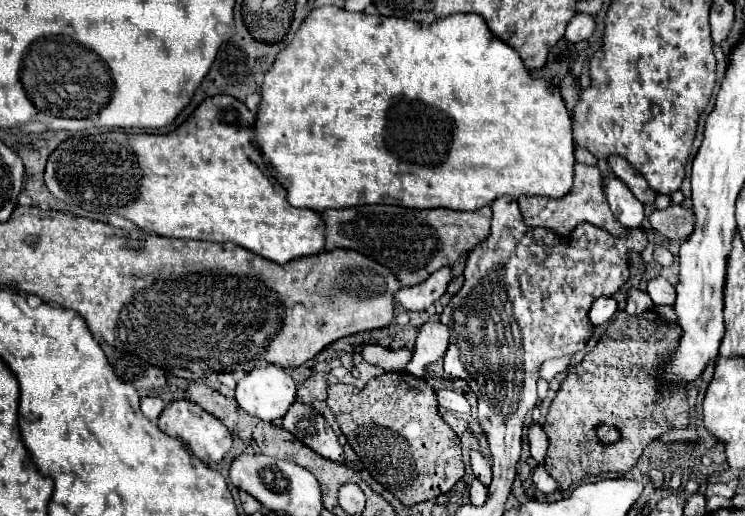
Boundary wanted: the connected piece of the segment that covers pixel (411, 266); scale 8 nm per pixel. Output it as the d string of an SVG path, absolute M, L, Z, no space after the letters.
M372 204L360 208L324 210L322 218L326 222L326 250L348 248L362 252L386 266L400 280L400 286L420 284L440 268L454 266L462 254L486 240L492 222L490 206L474 212L458 212L446 208L414 210L404 206Z

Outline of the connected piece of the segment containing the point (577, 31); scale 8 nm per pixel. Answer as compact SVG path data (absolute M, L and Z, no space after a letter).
M576 14L570 22L568 22L568 28L566 28L566 38L570 42L580 42L580 40L588 40L596 30L596 18L590 16L590 14Z

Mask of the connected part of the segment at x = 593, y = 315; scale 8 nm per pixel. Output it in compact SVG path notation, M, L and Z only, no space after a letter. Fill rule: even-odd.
M598 298L592 302L592 308L590 308L590 320L594 326L602 326L604 322L608 322L618 310L618 304L616 300L612 298Z

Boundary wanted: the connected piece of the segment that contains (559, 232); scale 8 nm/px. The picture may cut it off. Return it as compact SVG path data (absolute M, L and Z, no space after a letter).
M584 164L574 166L574 190L570 194L566 194L566 198L558 198L558 200L522 198L520 212L522 212L524 224L528 228L546 228L546 230L552 230L560 238L570 238L574 228L582 222L594 224L594 226L606 230L608 234L612 234L614 238L622 238L622 236L630 234L630 230L616 220L616 216L612 214L612 210L608 206L608 200L606 200L606 194L604 194L604 176L602 176L602 172L598 168L584 166Z

